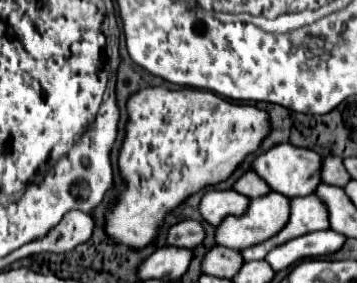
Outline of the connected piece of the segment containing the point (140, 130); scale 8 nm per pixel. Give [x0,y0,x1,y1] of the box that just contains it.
[107,88,269,248]

